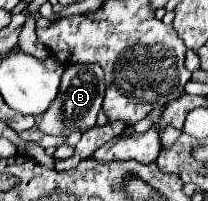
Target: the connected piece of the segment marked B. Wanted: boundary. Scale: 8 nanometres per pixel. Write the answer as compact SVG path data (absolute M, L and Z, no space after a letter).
M74 64L64 70L60 94L56 96L56 100L52 100L52 106L48 106L48 110L42 114L42 120L36 124L42 134L68 136L76 130L86 132L96 124L96 114L102 108L104 100L104 74L92 72L92 68L92 64Z

